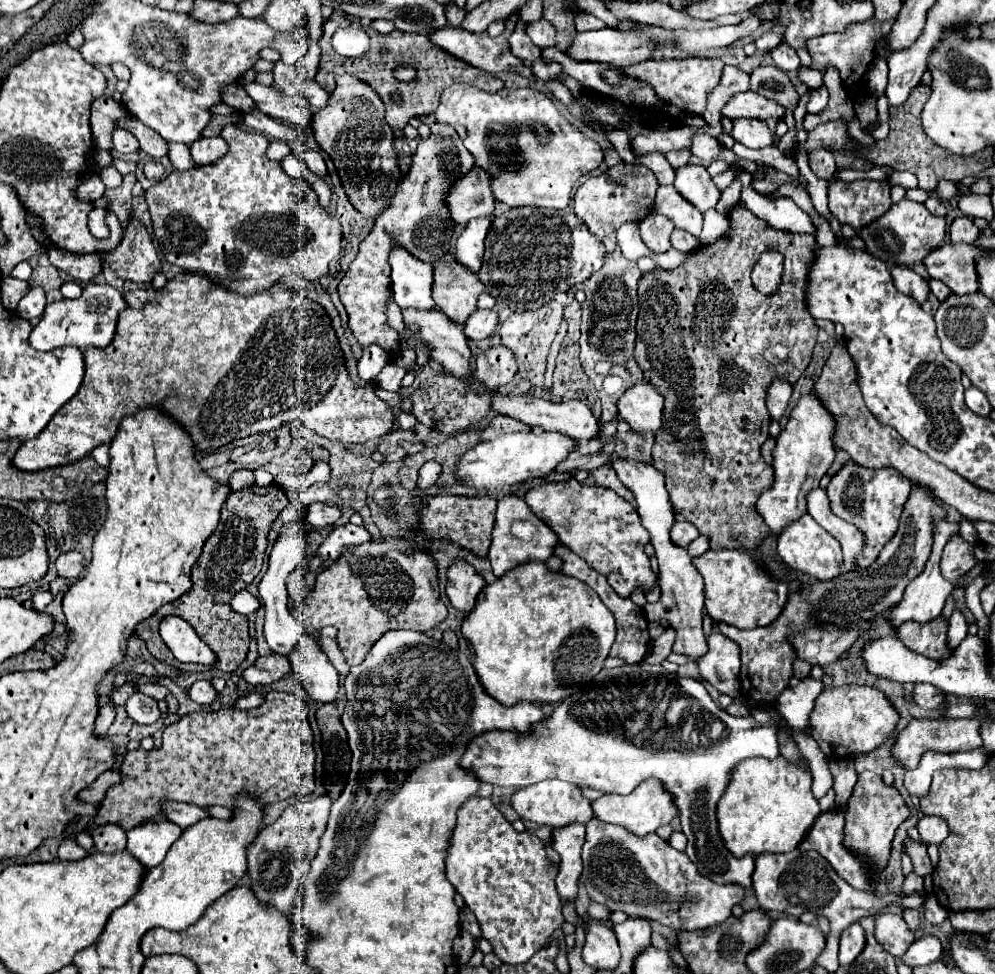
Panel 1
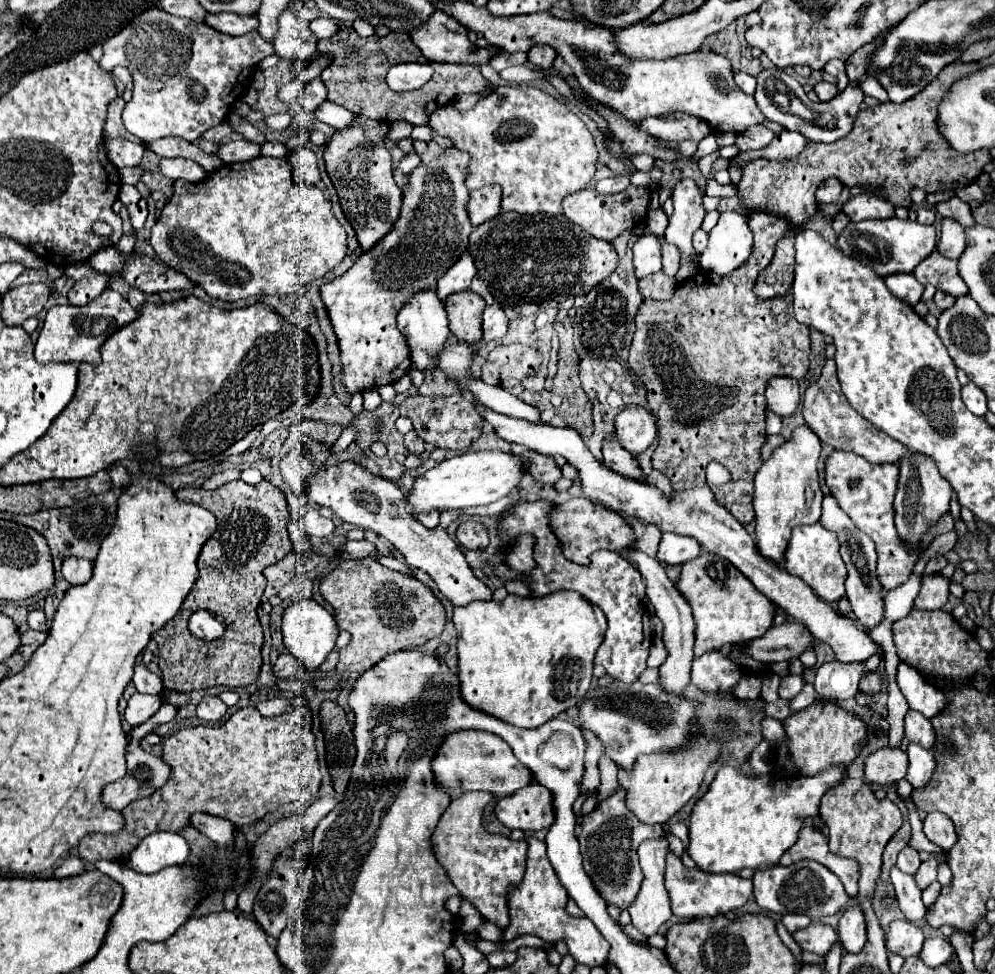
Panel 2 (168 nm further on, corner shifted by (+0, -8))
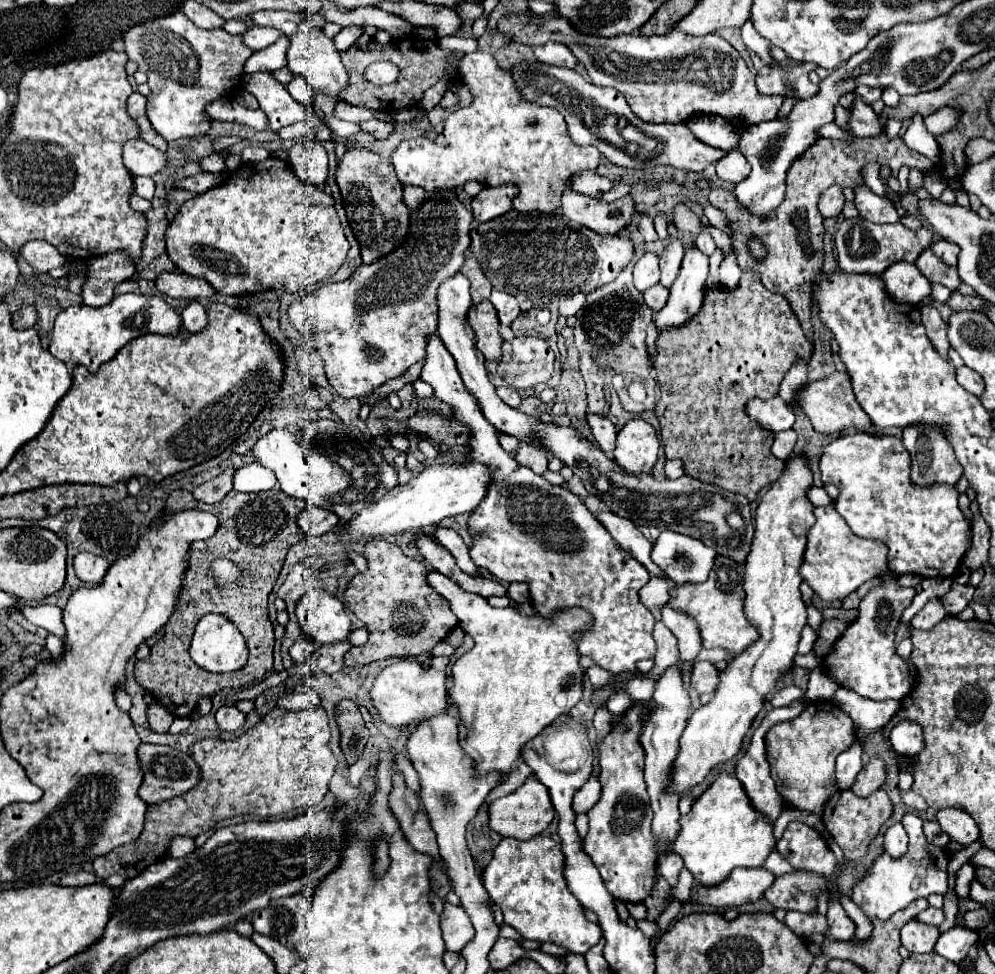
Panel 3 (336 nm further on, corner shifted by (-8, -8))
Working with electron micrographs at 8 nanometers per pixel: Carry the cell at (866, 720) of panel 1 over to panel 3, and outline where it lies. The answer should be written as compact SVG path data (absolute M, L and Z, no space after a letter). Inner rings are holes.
M817 700L809 702L807 708L793 720L779 722L767 732L767 760L771 764L771 776L775 780L776 788L781 798L801 810L809 812L823 812L823 804L831 794L835 794L833 788L833 772L835 772L835 758L851 748L855 740L855 724L853 720L837 708L835 702L831 700Z

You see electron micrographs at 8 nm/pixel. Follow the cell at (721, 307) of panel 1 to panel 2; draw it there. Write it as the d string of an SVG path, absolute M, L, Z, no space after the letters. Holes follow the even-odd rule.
M755 212L749 216L749 228L755 236L751 256L743 266L727 276L697 272L687 284L679 284L675 298L669 302L643 302L635 318L637 330L629 352L629 366L647 388L647 406L657 416L659 442L653 452L653 468L661 470L673 488L705 486L707 464L719 462L731 472L731 482L713 486L715 500L731 508L731 514L747 524L753 520L753 478L761 468L761 446L765 434L765 386L775 376L803 378L809 370L809 328L793 316L791 294L761 300L753 294L757 274L771 262L775 240L789 228L785 220Z

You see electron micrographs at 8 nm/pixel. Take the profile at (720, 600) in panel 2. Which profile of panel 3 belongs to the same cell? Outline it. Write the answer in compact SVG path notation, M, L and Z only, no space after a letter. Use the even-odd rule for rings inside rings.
M717 556L715 568L711 568L709 580L705 580L703 584L675 586L671 590L669 606L691 614L697 620L703 648L717 648L719 646L719 648L725 648L733 654L739 654L747 646L751 646L751 642L755 642L759 638L759 630L747 620L747 616L743 612L743 600L745 600L743 564L737 564L737 562L723 558L723 556Z

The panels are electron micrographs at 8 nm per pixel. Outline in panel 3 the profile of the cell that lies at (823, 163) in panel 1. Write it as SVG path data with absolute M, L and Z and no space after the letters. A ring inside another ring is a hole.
M831 186L831 188L827 188L827 190L821 194L819 210L821 210L823 218L835 218L835 216L841 214L843 204L845 204L843 190L837 188L837 186Z

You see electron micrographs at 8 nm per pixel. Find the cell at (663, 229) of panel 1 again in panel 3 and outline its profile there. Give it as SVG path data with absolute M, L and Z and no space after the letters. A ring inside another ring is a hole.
M645 252L637 260L633 276L635 276L635 288L639 292L645 292L647 288L655 286L659 282L659 256L655 252Z

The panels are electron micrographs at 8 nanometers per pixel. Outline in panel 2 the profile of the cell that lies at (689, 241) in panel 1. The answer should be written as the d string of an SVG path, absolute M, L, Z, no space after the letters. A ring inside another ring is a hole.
M667 242L661 244L661 260L663 260L663 272L667 276L675 276L675 272L679 270L679 254Z

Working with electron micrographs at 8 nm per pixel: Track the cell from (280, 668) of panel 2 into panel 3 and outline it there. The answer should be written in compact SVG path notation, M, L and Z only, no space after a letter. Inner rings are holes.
M301 634L301 636L297 638L297 642L291 646L289 656L293 658L293 662L297 662L297 664L305 664L305 660L311 656L313 650L315 650L313 642L311 642L305 634Z

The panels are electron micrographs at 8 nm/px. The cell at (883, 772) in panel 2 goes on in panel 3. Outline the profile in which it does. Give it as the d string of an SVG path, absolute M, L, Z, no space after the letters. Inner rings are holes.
M871 756L869 764L859 772L857 782L853 784L851 792L865 798L871 792L875 792L877 788L881 788L885 784L885 780L887 780L887 764L879 756Z

